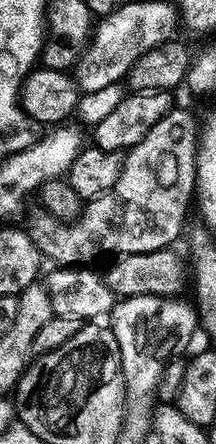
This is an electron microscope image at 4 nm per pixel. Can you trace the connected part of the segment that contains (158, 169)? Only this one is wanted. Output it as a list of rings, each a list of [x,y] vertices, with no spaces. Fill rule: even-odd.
[[[173,107],[146,135],[134,146],[127,150],[124,166],[118,175],[118,183],[101,197],[95,197],[81,208],[75,220],[60,220],[53,213],[39,211],[26,224],[28,238],[33,241],[45,258],[48,257],[60,267],[84,267],[95,259],[99,253],[128,253],[152,252],[169,248],[172,240],[180,233],[184,225],[184,216],[188,213],[188,204],[194,201],[196,188],[196,151],[198,148],[198,117],[188,109]]]

